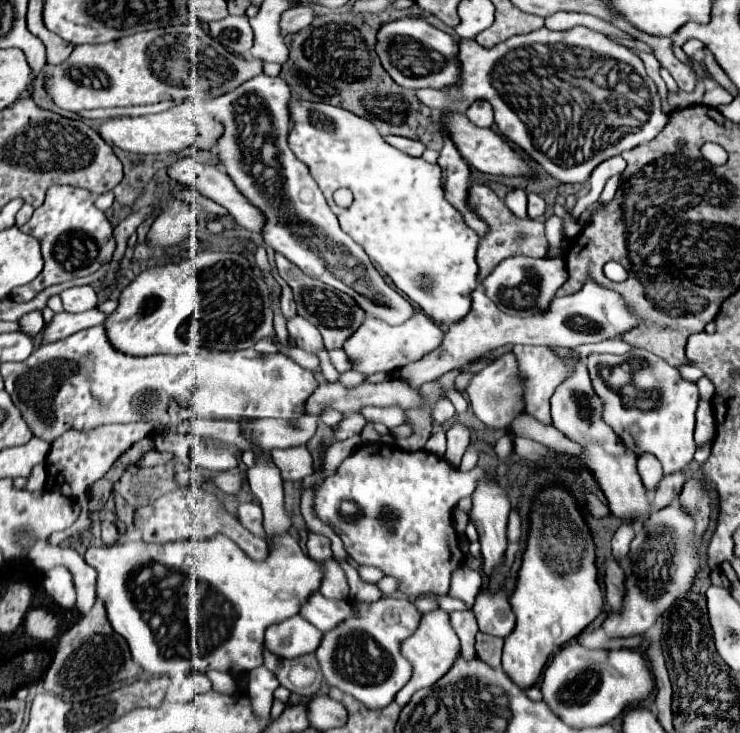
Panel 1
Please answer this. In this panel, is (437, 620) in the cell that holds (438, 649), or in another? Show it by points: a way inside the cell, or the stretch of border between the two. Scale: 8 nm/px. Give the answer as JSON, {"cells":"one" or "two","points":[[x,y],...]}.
{"cells":"one","points":[[439,635]]}

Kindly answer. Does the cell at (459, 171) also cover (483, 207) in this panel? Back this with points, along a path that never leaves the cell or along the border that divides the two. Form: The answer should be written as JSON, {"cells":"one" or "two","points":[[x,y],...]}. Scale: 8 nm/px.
{"cells":"two","points":[[472,183],[468,191],[467,206],[472,211],[474,211],[474,213],[487,225],[488,228],[484,235],[480,235]]}

